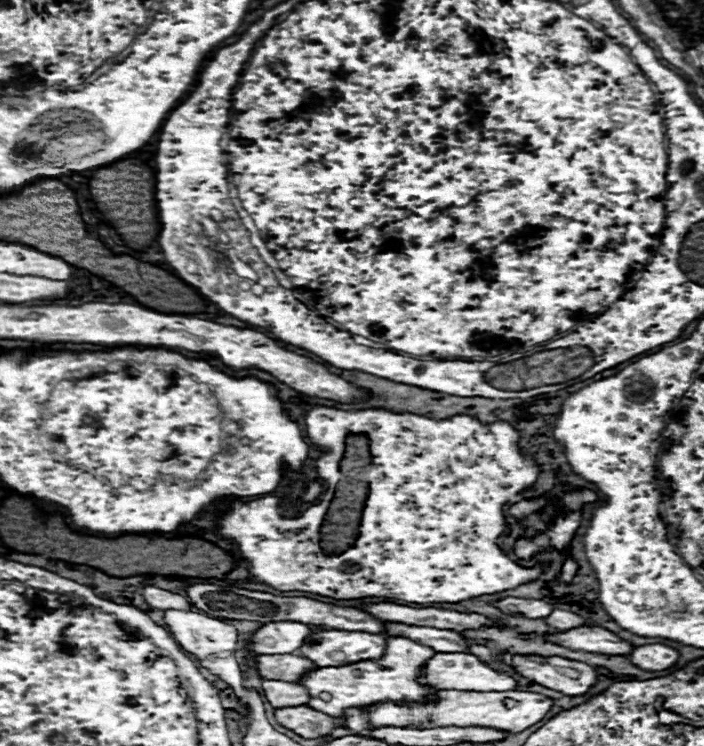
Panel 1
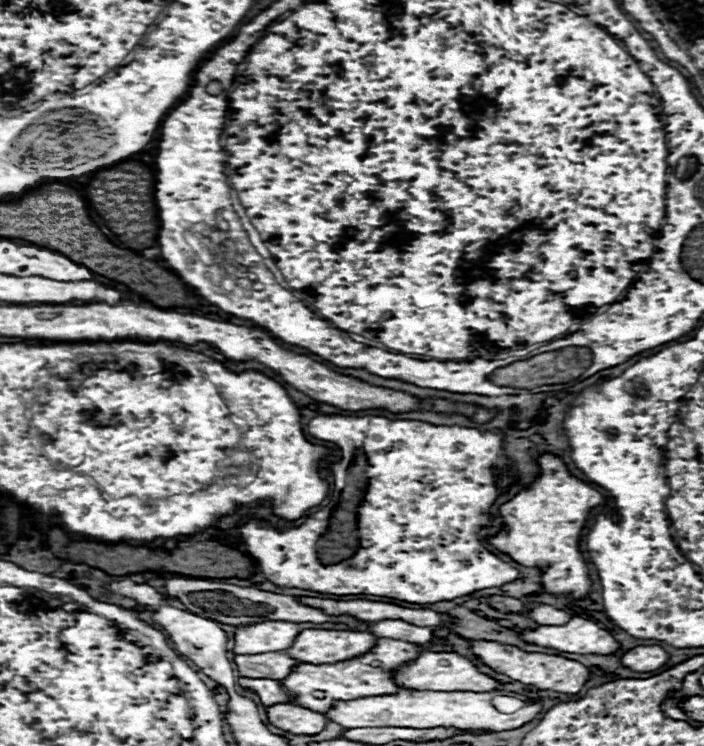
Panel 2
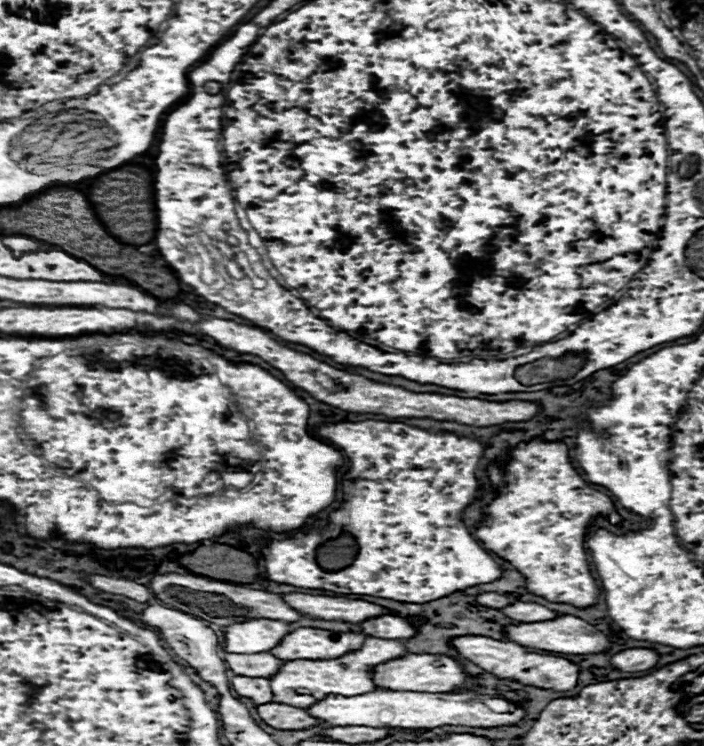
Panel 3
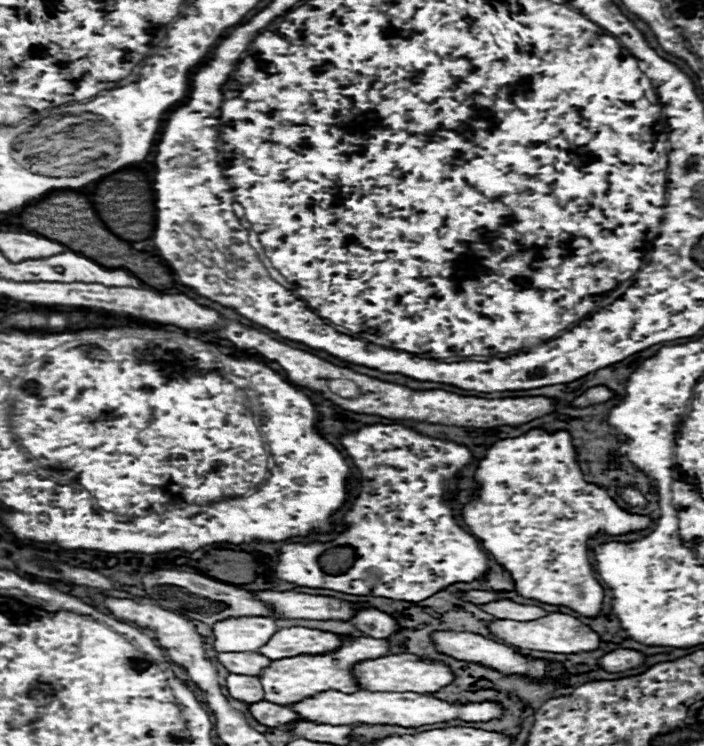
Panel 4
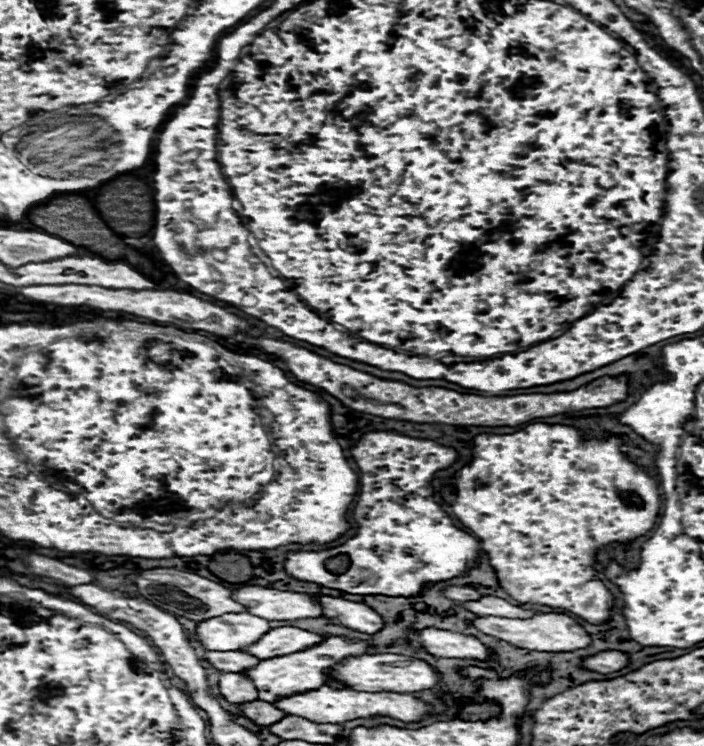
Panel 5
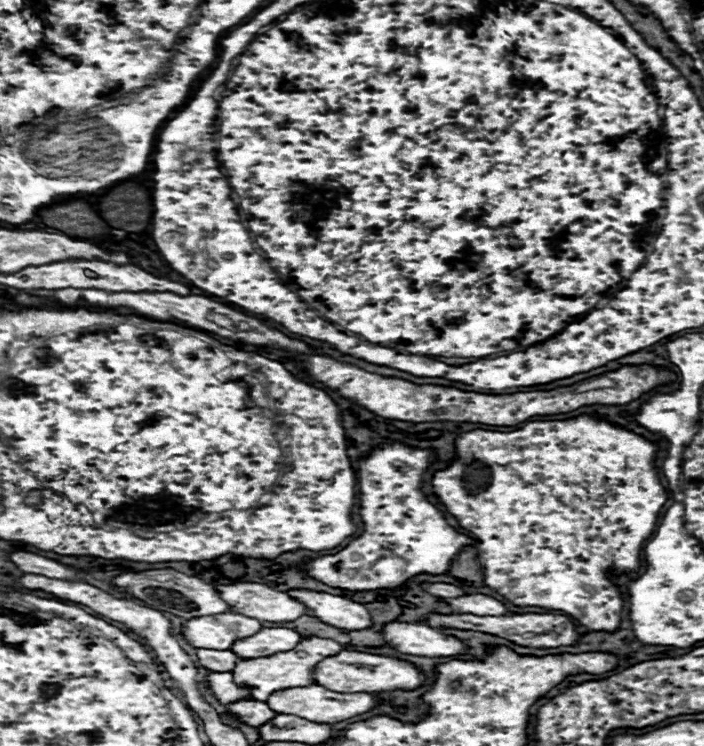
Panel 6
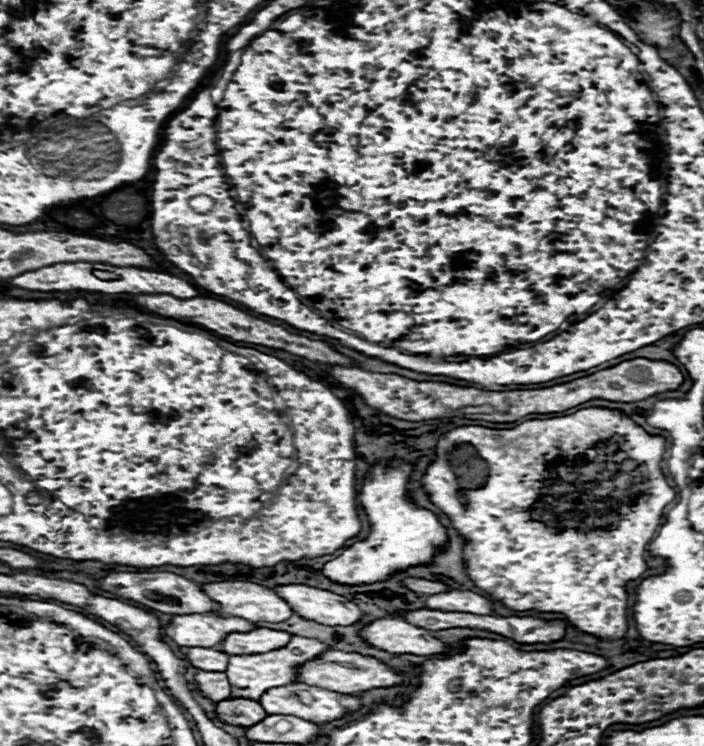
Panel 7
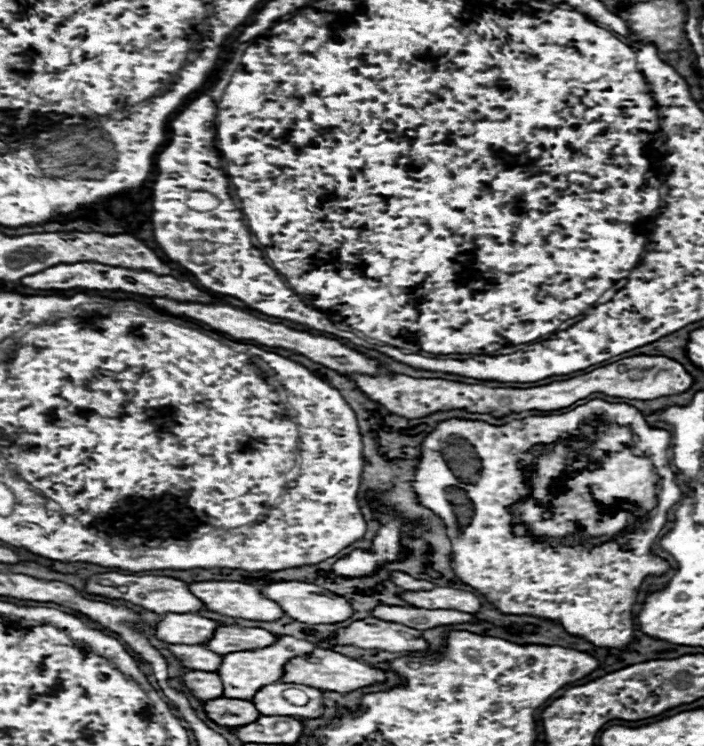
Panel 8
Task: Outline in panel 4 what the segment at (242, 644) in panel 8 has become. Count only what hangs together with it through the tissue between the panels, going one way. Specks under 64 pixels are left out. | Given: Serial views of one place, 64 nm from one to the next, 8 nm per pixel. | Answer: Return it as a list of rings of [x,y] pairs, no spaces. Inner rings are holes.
[[[294,626],[278,630],[272,636],[272,640],[266,646],[262,646],[258,652],[272,660],[282,660],[290,656],[316,656],[326,652],[336,652],[336,648],[342,646],[344,638],[356,640],[352,636],[340,636],[332,632]]]

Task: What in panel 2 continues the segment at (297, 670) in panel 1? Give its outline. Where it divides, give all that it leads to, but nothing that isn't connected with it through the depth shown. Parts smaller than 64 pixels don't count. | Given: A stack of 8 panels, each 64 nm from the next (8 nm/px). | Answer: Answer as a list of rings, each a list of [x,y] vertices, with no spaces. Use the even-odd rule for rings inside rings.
[[[266,652],[266,656],[236,656],[234,664],[240,676],[270,676],[272,680],[282,680],[292,672],[294,664],[302,662],[290,660],[282,652]]]

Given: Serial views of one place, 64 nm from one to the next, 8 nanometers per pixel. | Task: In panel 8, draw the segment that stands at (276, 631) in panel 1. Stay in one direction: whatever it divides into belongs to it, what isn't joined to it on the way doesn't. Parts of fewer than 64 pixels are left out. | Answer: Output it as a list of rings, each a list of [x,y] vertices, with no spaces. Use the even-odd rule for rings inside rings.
[[[166,614],[156,628],[156,638],[168,644],[204,644],[222,626],[200,614]]]

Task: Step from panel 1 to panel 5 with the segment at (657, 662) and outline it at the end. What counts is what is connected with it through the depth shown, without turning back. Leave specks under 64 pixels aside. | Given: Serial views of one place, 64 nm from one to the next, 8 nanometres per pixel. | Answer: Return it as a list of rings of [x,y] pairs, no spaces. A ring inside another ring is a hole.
[[[606,650],[606,652],[600,652],[596,656],[586,658],[584,666],[590,668],[590,670],[596,670],[600,674],[618,672],[618,670],[628,666],[628,654],[620,652],[620,650]]]

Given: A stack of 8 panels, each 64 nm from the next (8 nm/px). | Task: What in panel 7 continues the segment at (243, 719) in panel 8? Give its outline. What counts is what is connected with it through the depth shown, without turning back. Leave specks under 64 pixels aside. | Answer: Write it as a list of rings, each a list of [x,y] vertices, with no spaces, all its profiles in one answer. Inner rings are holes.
[[[232,698],[232,700],[218,702],[216,716],[218,716],[218,720],[228,722],[228,724],[250,726],[250,724],[258,724],[258,720],[264,720],[266,718],[266,710],[256,700]]]

